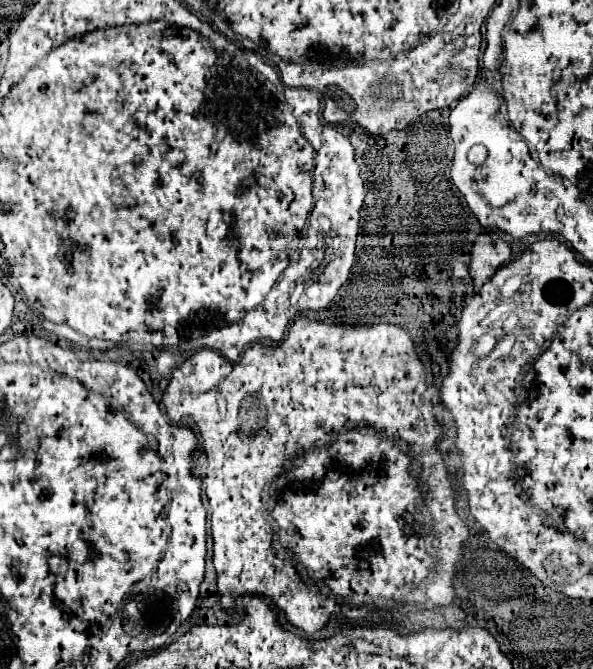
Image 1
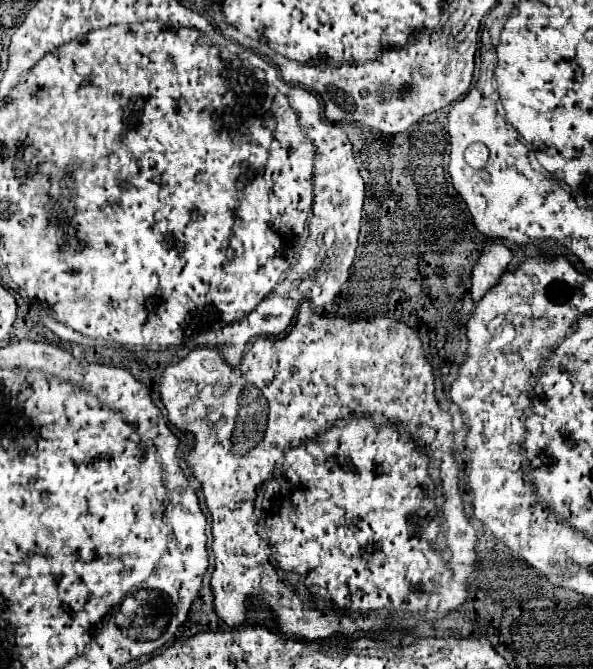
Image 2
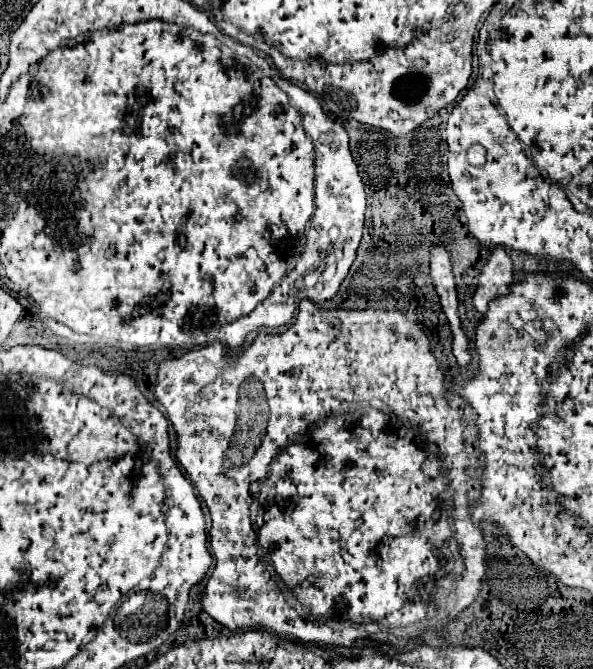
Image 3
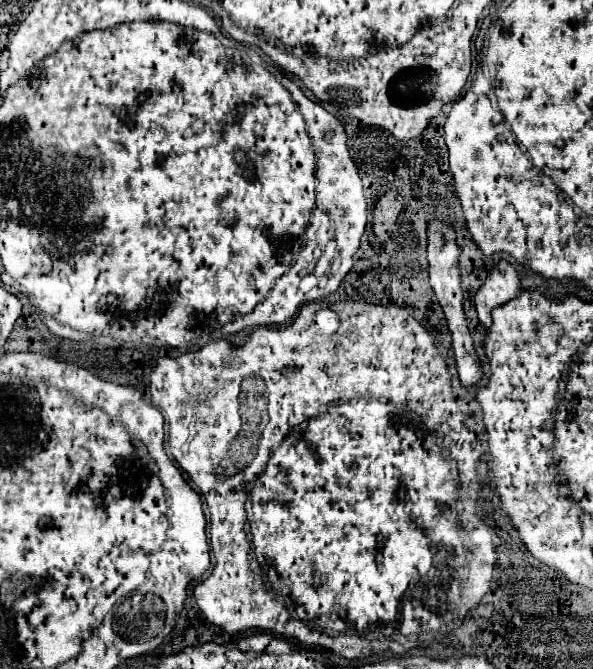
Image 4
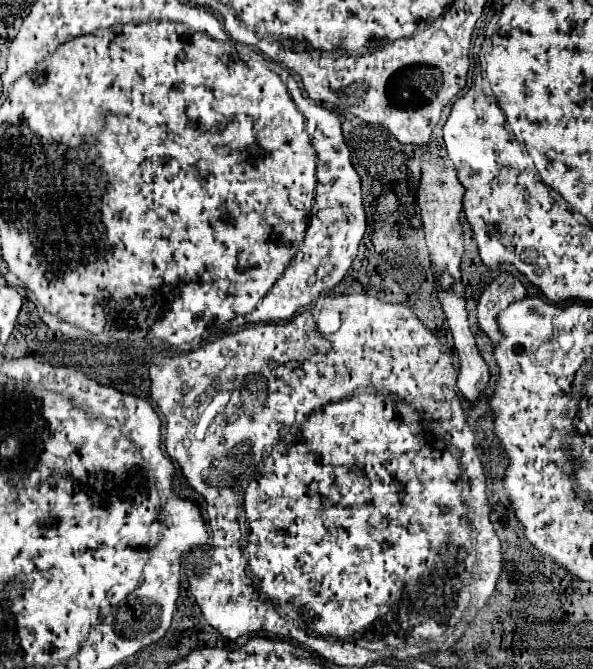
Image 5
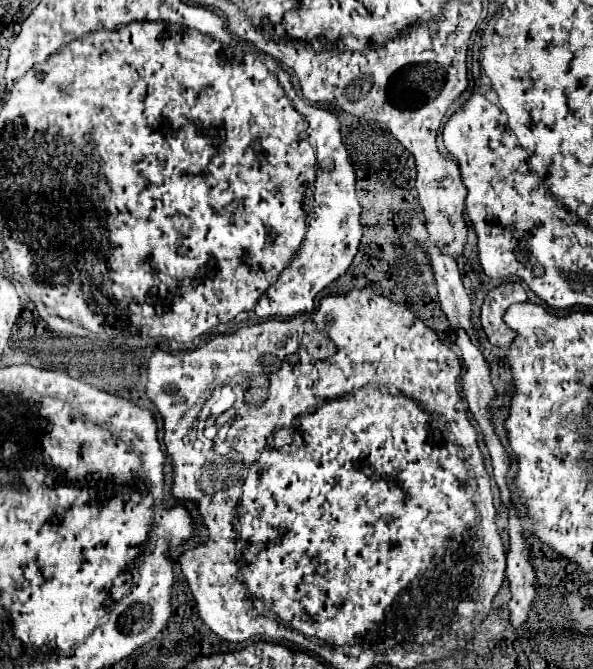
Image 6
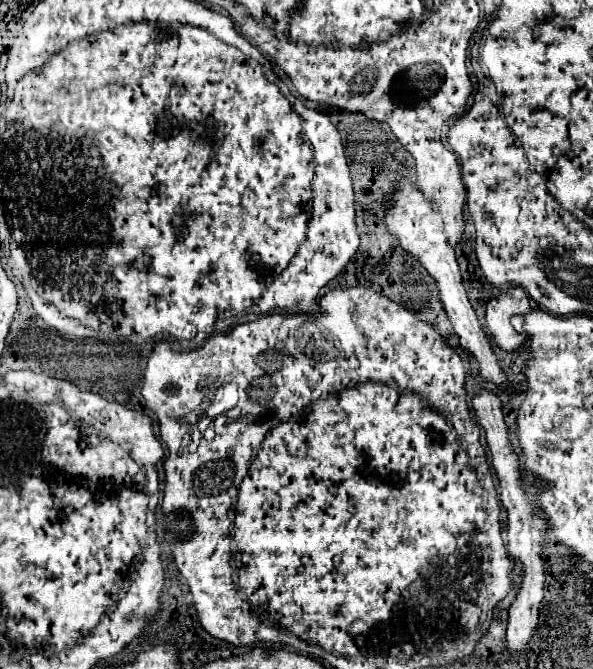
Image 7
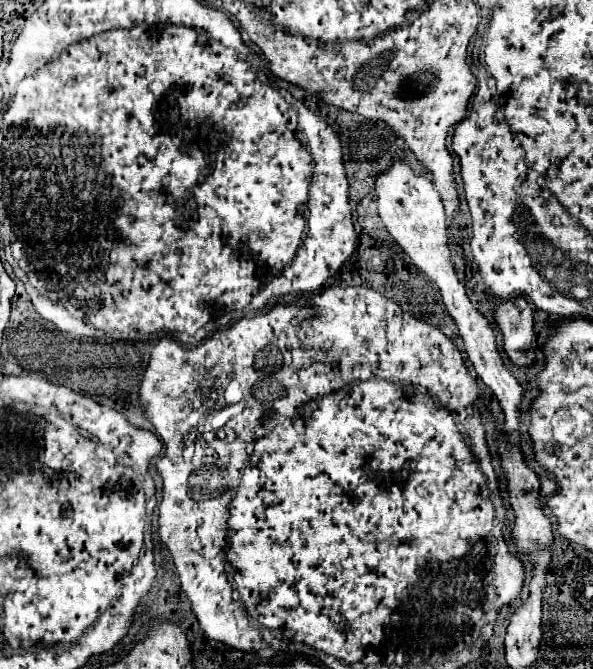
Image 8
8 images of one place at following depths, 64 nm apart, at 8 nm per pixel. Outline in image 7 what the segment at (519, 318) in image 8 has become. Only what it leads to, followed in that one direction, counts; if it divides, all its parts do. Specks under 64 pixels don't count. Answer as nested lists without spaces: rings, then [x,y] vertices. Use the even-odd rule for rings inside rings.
[[[510,288],[508,294],[500,294],[486,306],[486,326],[494,336],[494,342],[506,350],[516,352],[526,346],[528,334],[518,334],[510,324],[512,316],[524,316],[530,312],[528,296],[522,288]]]

